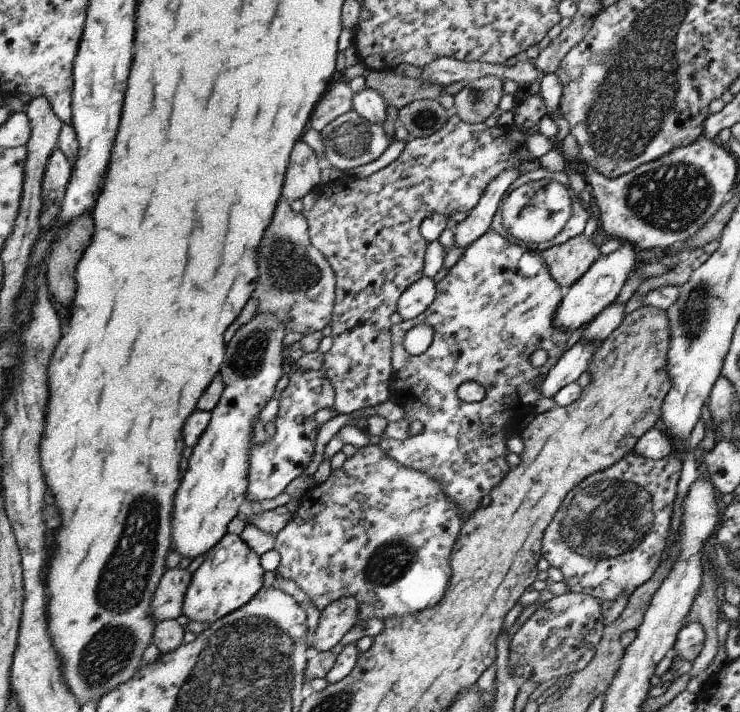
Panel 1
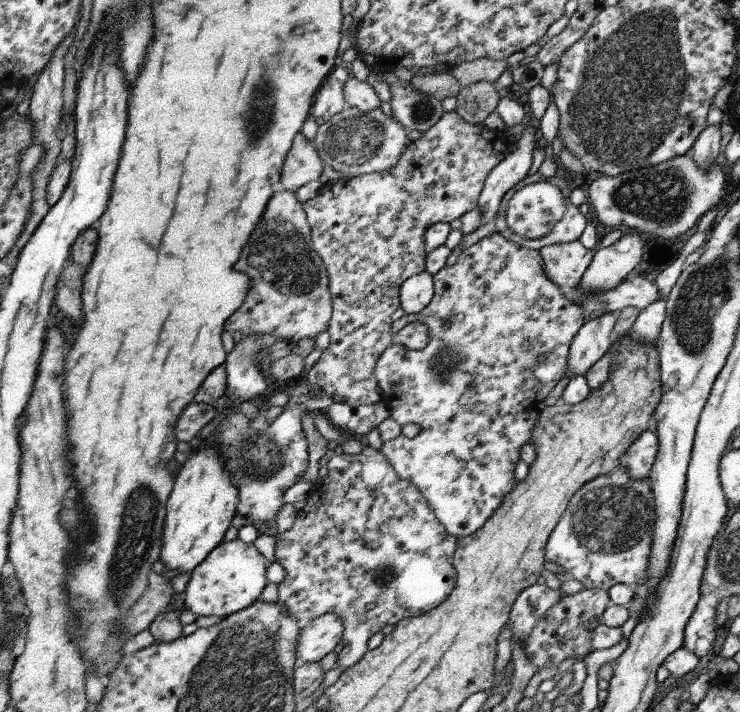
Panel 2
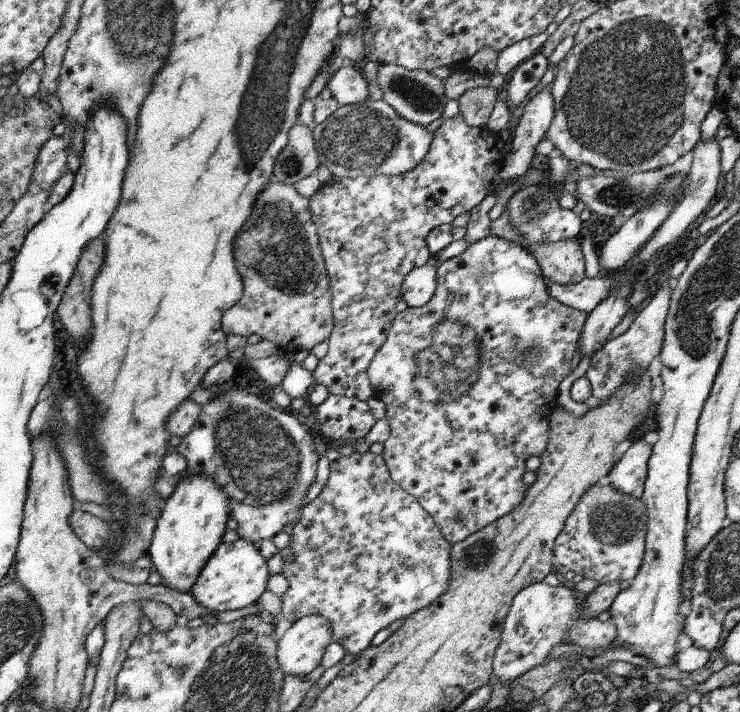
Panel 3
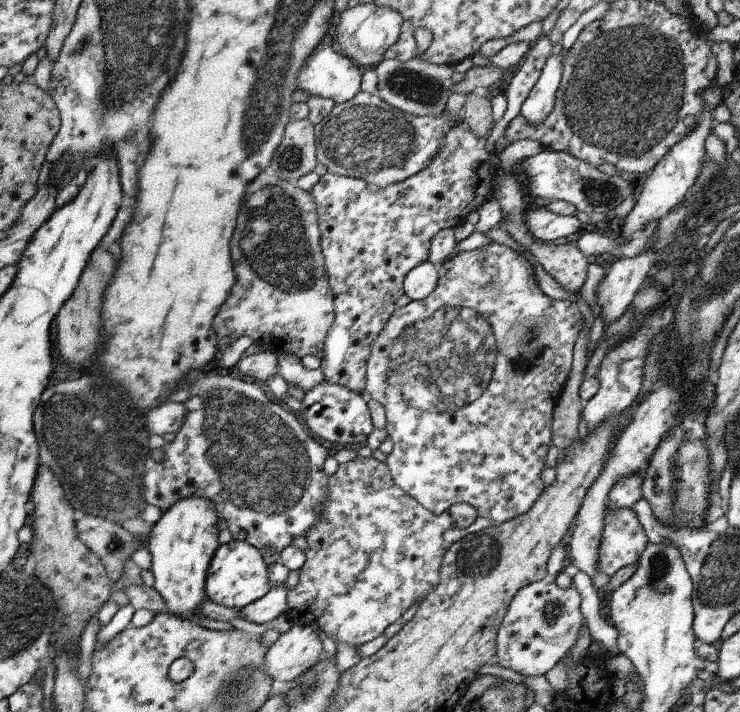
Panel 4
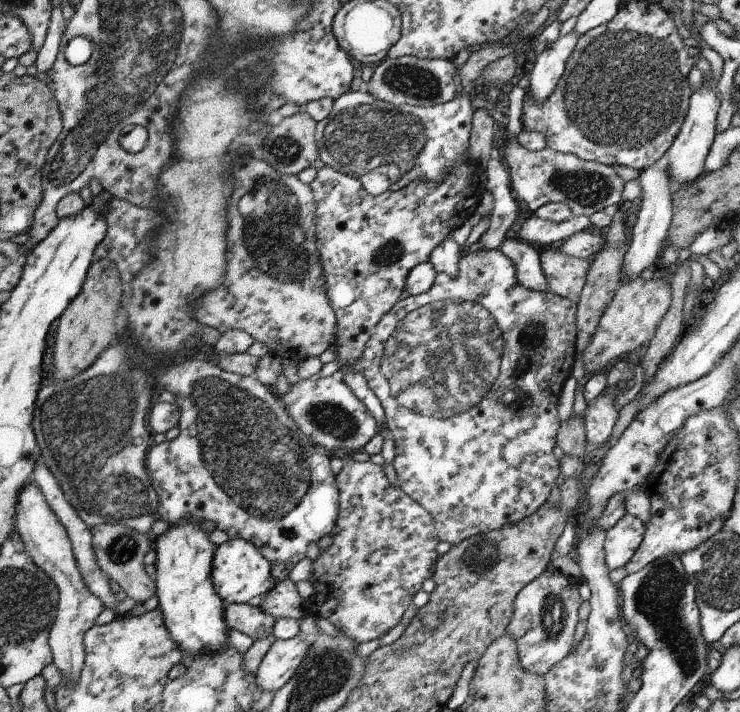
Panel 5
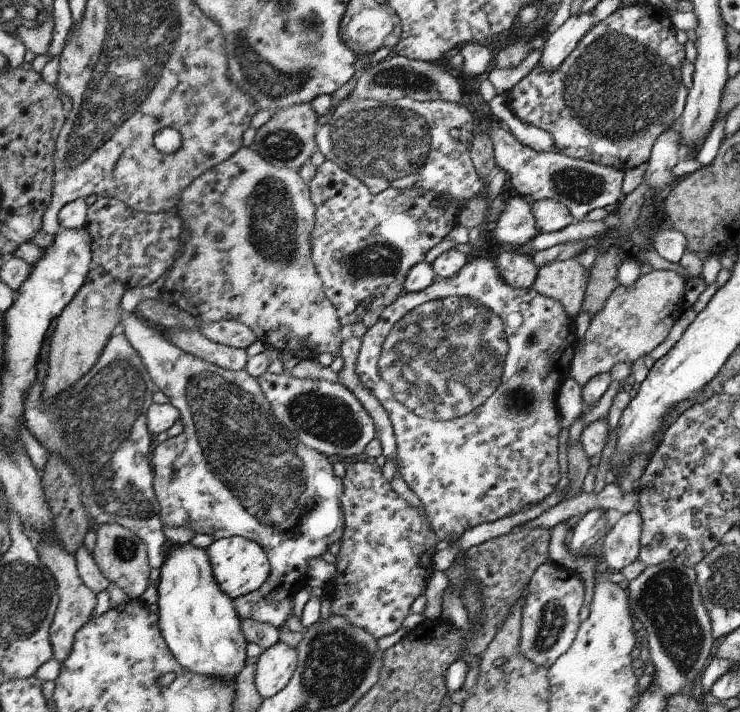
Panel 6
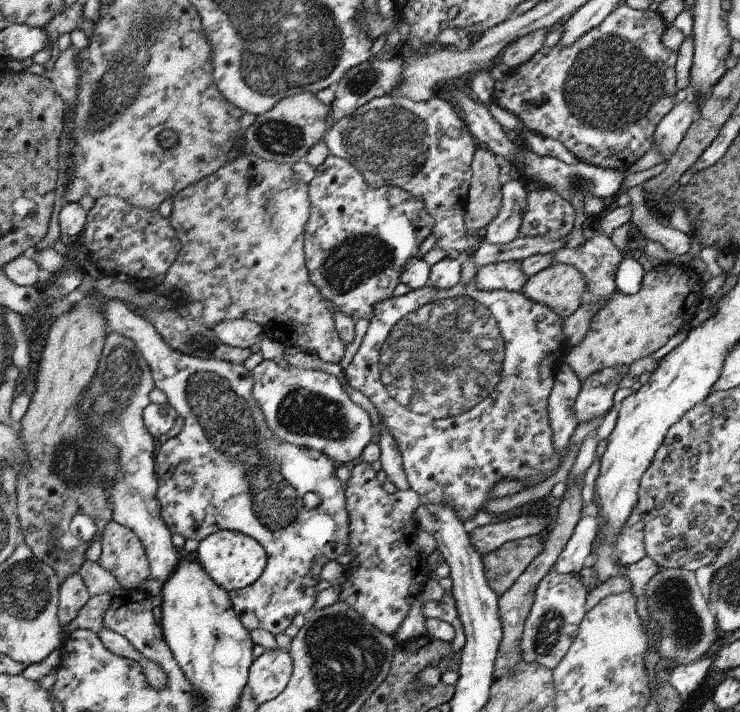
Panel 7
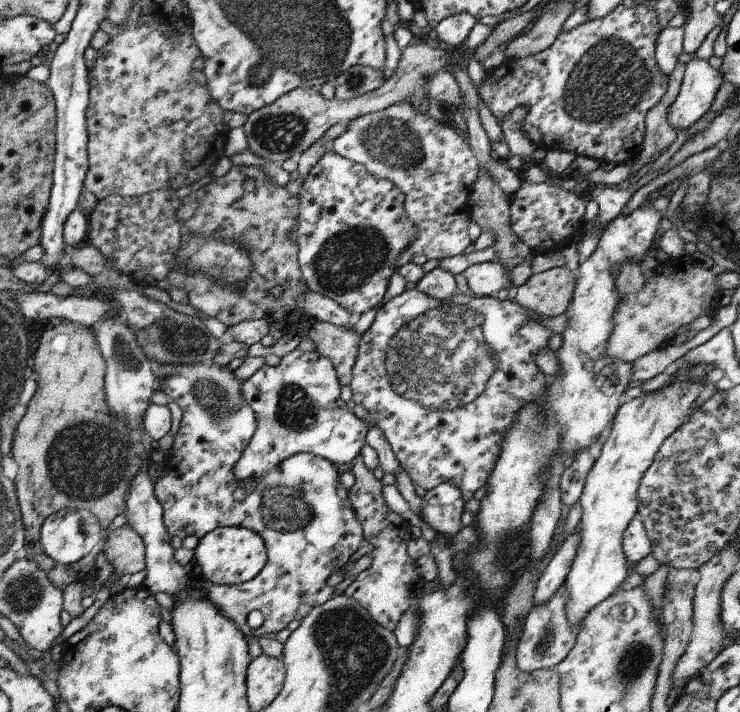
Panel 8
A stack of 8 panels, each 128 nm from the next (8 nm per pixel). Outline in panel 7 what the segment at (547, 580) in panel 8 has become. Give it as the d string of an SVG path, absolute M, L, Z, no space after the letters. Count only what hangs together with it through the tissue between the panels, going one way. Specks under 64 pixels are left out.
M592 516L581 518L572 532L572 537L554 564L553 568L558 574L578 575L586 567L599 527L600 520L598 518Z

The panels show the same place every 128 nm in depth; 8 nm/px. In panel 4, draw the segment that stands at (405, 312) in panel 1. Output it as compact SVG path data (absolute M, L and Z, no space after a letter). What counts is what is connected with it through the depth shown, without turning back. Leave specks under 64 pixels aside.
M424 261L415 266L404 279L403 289L412 301L419 301L430 296L430 293L437 287L439 274L437 267L432 262Z

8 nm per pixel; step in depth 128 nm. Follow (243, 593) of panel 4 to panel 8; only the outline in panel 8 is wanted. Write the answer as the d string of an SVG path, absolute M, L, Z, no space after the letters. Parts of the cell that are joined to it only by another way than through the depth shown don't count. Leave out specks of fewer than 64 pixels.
M243 526L215 528L198 541L194 551L202 568L201 580L214 585L239 585L252 580L267 561L262 536Z

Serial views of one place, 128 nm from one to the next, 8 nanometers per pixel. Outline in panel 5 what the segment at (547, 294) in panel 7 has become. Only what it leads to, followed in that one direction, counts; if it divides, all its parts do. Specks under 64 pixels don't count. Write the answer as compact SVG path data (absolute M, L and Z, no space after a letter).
M560 249L544 250L540 258L550 292L577 304L586 284L590 260L568 256Z

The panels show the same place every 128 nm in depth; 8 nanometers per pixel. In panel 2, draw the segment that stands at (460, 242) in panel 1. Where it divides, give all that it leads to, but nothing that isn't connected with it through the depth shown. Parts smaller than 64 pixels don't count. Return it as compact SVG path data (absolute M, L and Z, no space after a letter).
M525 126L525 131L515 141L515 152L507 153L504 160L489 172L477 202L482 216L480 225L492 224L504 194L528 175L533 163L533 150L539 143L538 129Z

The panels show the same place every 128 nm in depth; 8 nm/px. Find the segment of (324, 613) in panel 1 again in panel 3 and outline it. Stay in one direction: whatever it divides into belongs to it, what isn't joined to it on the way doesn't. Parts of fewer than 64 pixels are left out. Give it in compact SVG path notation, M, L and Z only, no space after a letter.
M308 615L295 622L278 641L277 659L286 675L306 676L316 668L324 656L326 646L333 642L331 622L320 615Z

